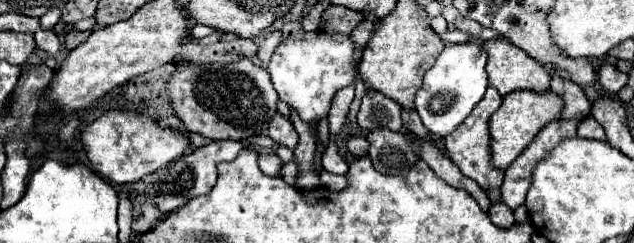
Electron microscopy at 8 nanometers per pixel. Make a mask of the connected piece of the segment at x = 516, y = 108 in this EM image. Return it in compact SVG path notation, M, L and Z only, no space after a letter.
M520 89L520 91L504 95L500 109L490 117L494 167L506 169L530 145L530 141L538 135L538 131L546 123L560 119L560 111L562 111L562 97L554 95L554 91L538 93L538 91L530 91L530 89Z

